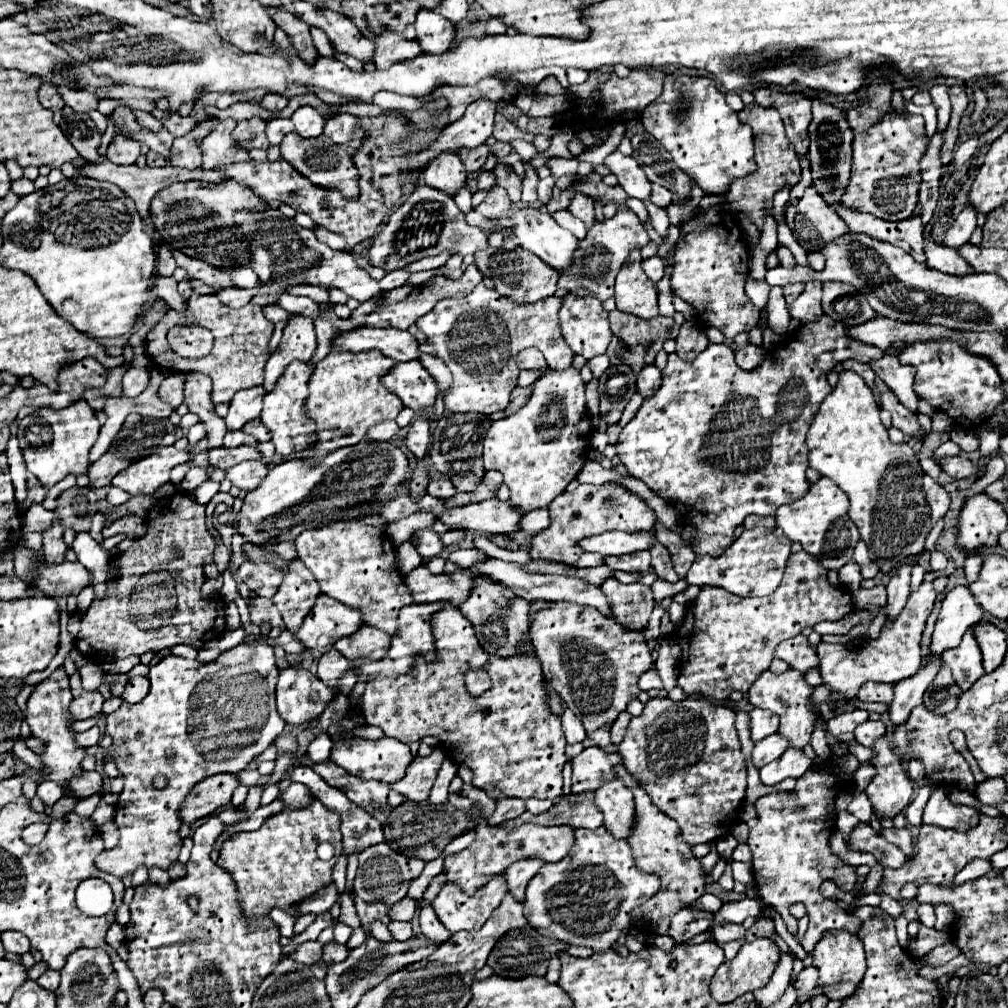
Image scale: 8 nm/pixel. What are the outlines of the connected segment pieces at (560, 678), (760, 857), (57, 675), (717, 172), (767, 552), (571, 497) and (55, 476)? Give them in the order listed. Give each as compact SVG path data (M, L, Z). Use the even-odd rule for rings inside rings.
M555 602L535 614L531 640L543 664L545 680L565 700L567 708L581 718L587 736L595 746L618 753L618 745L611 744L609 728L619 712L625 710L627 702L637 698L639 676L653 666L643 632L625 630L613 618L605 618L591 606Z
M841 760L835 766L821 766L817 770L807 770L801 778L797 778L795 794L785 794L785 792L773 792L765 794L755 802L755 810L759 816L759 822L751 828L749 832L749 848L753 854L753 872L755 872L755 886L759 890L759 896L765 904L771 904L785 920L785 926L791 934L797 932L797 920L789 914L789 906L795 902L801 902L807 906L809 912L809 930L805 932L801 946L807 952L813 952L815 944L819 942L821 934L825 930L847 930L855 934L861 927L861 920L845 914L837 906L821 906L825 898L819 894L819 886L823 880L831 878L835 884L849 892L855 886L855 870L847 864L843 864L831 850L829 850L829 834L833 828L827 828L827 804L833 804L835 798L845 790L849 784L845 780L827 780L829 774L841 774ZM797 806L805 806L807 814L803 816L783 816L791 814ZM834 912L834 916L833 916Z
M57 668L49 678L45 678L43 682L33 686L33 694L27 700L27 712L25 712L25 722L31 728L31 734L39 740L45 742L43 752L39 754L39 760L43 764L43 780L53 780L59 786L65 788L65 796L75 798L75 794L69 790L69 780L73 780L75 776L83 774L81 768L81 760L85 758L87 750L77 746L77 732L71 730L73 718L69 712L69 704L71 704L73 696L69 692L69 676L65 672L65 668Z
M667 76L665 80L665 90L659 98L675 98L673 102L651 102L643 112L641 112L641 122L645 130L655 136L661 146L671 154L673 162L691 178L697 180L697 184L703 188L707 194L723 194L729 190L729 184L733 178L741 178L743 174L751 174L755 170L755 160L753 160L753 132L751 126L743 124L737 118L737 112L729 108L725 102L725 96L719 92L717 84L713 78L705 76Z
M753 528L743 530L743 534L729 546L721 556L709 556L699 554L695 562L691 564L685 580L687 584L697 586L721 586L729 590L731 594L751 598L751 596L769 596L773 590L777 590L785 562L791 554L791 540L783 534L779 528Z
M613 482L601 484L601 486L579 484L573 492L559 494L549 504L549 518L551 518L551 524L531 538L527 552L531 558L565 562L569 566L573 566L583 554L583 548L579 546L583 538L599 535L605 530L625 530L625 532L651 530L651 526L655 526L655 520L657 520L655 512L647 506L643 498Z
M77 400L69 408L53 410L53 408L39 408L35 414L25 416L21 420L21 426L47 426L51 432L47 442L31 444L29 440L23 446L23 456L27 462L27 470L39 478L41 484L53 486L55 482L63 480L69 472L71 474L87 474L89 466L89 450L97 440L99 434L99 420L95 418L95 412L87 404L87 400Z

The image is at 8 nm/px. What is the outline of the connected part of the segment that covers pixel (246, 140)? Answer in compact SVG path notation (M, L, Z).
M259 117L239 121L232 132L232 137L247 152L253 148L263 150L269 148L269 142L265 136L265 120Z

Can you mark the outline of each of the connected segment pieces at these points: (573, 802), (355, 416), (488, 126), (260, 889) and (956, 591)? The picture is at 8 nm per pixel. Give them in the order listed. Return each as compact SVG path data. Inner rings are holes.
M563 796L559 798L547 812L543 814L531 814L523 812L521 816L513 820L505 820L499 824L503 830L513 830L521 824L541 824L541 826L573 826L573 828L599 828L603 824L603 814L595 810L595 804L589 796L589 800L581 796Z
M367 350L359 354L329 352L321 362L317 362L307 382L309 396L303 404L305 414L315 420L317 440L311 444L305 456L323 456L337 448L353 446L365 438L371 426L397 418L403 402L399 400L399 396L385 390L379 382L379 378L387 374L393 364L395 362L379 354L379 350Z
M479 98L479 100L471 102L465 110L465 114L457 122L447 124L437 134L437 138L431 144L427 144L425 152L411 158L411 162L407 164L407 170L425 168L427 162L435 154L441 154L441 150L459 152L459 148L475 148L475 146L483 144L493 132L493 116L505 104L507 104L505 100L493 102L487 98Z
M315 800L309 808L283 810L267 818L259 830L235 832L229 836L223 842L217 864L235 878L235 884L239 886L239 898L243 898L243 910L247 910L251 916L269 914L273 906L291 912L293 904L331 884L331 870L341 854L339 824L339 814L327 810L319 800ZM321 842L331 842L335 848L335 856L329 862L319 860L315 854Z
M955 586L945 594L933 640L931 650L933 654L941 654L945 648L955 648L961 642L965 630L977 624L983 618L983 610L975 602L971 590L967 586Z

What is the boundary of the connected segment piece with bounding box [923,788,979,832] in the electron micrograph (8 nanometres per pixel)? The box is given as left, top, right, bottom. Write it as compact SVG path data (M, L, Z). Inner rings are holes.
M943 788L933 790L923 810L923 824L953 828L957 832L967 832L971 826L977 826L977 822L979 822L977 810L969 806L951 804Z

